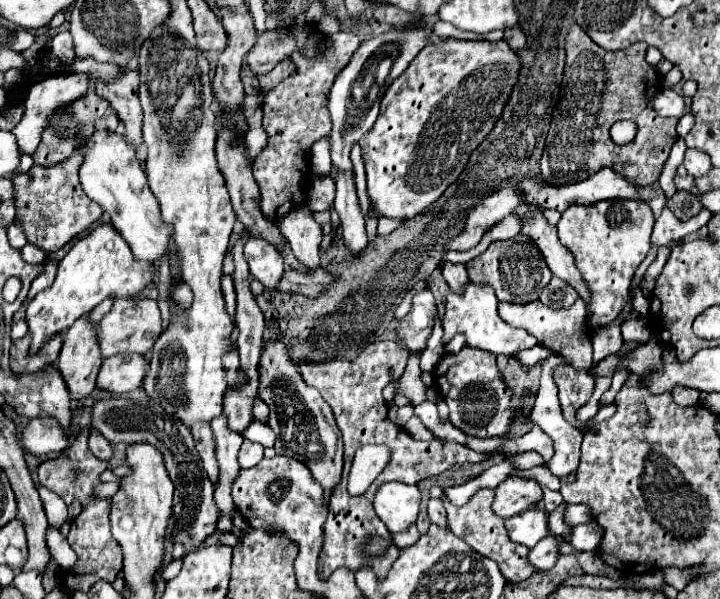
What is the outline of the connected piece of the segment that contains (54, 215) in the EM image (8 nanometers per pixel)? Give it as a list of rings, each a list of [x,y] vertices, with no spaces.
[[[72,154],[68,160],[54,164],[54,166],[32,166],[26,174],[18,174],[12,178],[14,188],[16,188],[16,218],[22,222],[22,228],[26,232],[28,242],[38,244],[46,254],[56,252],[60,246],[64,246],[70,238],[74,238],[78,232],[88,230],[102,214],[100,206],[92,202],[80,186],[78,180],[78,168],[80,168],[80,154]]]

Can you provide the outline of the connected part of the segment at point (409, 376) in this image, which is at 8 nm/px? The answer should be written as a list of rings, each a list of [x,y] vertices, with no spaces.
[[[410,354],[404,374],[396,384],[396,392],[402,392],[414,406],[426,400],[426,386],[420,382],[420,354]]]

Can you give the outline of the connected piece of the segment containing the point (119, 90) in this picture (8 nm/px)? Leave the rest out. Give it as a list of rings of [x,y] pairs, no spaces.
[[[124,66],[124,76],[116,80],[114,84],[102,84],[98,82],[98,94],[104,96],[110,106],[118,112],[124,134],[132,146],[136,146],[142,140],[142,108],[138,102],[138,70],[128,70]]]

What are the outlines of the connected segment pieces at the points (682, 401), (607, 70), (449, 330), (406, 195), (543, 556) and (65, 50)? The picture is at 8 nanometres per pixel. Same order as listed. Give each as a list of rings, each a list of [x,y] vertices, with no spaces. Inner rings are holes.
[[[678,386],[678,390],[672,392],[672,396],[674,396],[674,402],[680,404],[680,406],[694,406],[694,404],[698,402],[700,390],[692,390],[692,388],[690,388],[690,392],[684,392],[682,386]]]
[[[576,24],[572,26],[570,34],[566,36],[566,70],[564,70],[564,80],[562,80],[562,92],[560,92],[560,100],[554,108],[544,154],[540,158],[540,176],[538,178],[544,184],[568,186],[574,182],[582,182],[584,178],[596,174],[600,168],[606,168],[606,166],[616,168],[616,172],[630,178],[636,186],[648,186],[658,180],[660,168],[662,168],[664,160],[668,158],[670,148],[678,140],[678,134],[676,134],[678,118],[660,118],[652,108],[650,86],[654,88],[656,84],[660,84],[662,78],[660,78],[660,72],[656,72],[646,62],[646,48],[648,46],[644,46],[644,42],[638,42],[626,50],[616,50],[616,52],[600,50],[600,46],[596,46],[588,38],[588,34],[584,30],[580,30],[580,26],[576,26]],[[616,120],[634,120],[638,132],[632,142],[628,142],[624,146],[618,146],[612,142],[610,126]]]
[[[466,282],[462,288],[462,294],[450,290],[446,296],[446,314],[442,318],[444,326],[444,342],[448,342],[454,334],[462,332],[466,334],[466,344],[472,348],[488,350],[492,354],[506,354],[514,356],[518,350],[532,348],[536,346],[536,338],[528,334],[522,328],[508,326],[500,316],[498,316],[498,298],[492,292],[492,286],[488,284],[476,284],[476,282]]]
[[[440,40],[430,42],[412,60],[408,70],[398,76],[380,102],[380,116],[372,130],[360,140],[368,176],[370,204],[386,218],[414,218],[434,204],[450,184],[464,172],[472,152],[492,132],[510,100],[512,88],[520,78],[522,60],[506,40]]]
[[[548,536],[544,540],[540,540],[528,554],[528,560],[538,568],[538,570],[550,570],[556,566],[558,562],[558,544],[564,542],[562,536]]]
[[[68,31],[60,32],[51,40],[51,52],[64,63],[75,59],[73,40]]]

